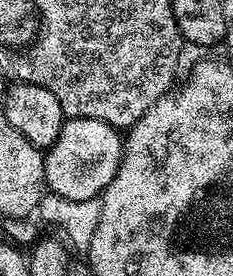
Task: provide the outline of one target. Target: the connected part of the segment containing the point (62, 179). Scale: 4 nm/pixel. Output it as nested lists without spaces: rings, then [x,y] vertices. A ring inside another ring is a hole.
[[[88,117],[67,118],[63,122],[60,133],[54,136],[54,143],[44,155],[42,168],[46,174],[45,186],[55,195],[68,197],[68,201],[88,201],[99,198],[103,184],[112,181],[120,165],[123,142],[123,136],[104,121],[96,121]],[[101,167],[103,184],[90,183]]]

